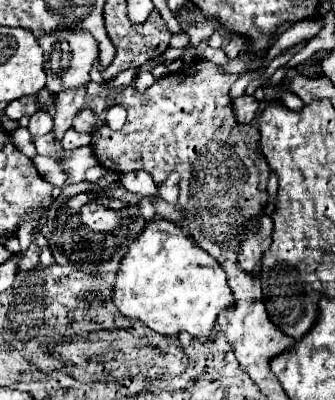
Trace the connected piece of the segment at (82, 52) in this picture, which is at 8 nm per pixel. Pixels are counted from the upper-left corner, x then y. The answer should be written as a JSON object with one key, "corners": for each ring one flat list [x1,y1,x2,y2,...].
{"corners":[[54,29,52,33,44,35,38,39,40,47,44,49,44,69,46,69,46,87,52,93,60,93,64,89,72,89,72,87,80,87,86,85,90,81,90,69,92,63,98,57,98,45,94,41,94,37,84,31,84,29]]}

